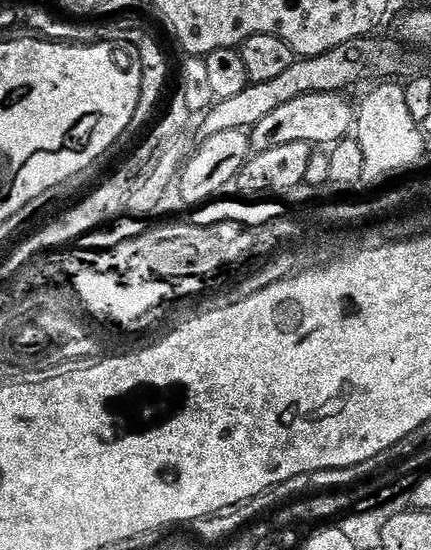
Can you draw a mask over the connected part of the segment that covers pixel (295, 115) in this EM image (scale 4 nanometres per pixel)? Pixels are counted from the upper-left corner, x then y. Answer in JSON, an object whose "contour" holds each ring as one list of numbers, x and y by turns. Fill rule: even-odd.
{"contour":[[316,92,303,94,303,98,295,98,295,102,279,106,279,110,267,114,263,122,248,129,250,149,253,152,276,150,279,146,287,146,287,142,307,142,314,146,337,145,355,128,355,104,347,97,340,92]]}

